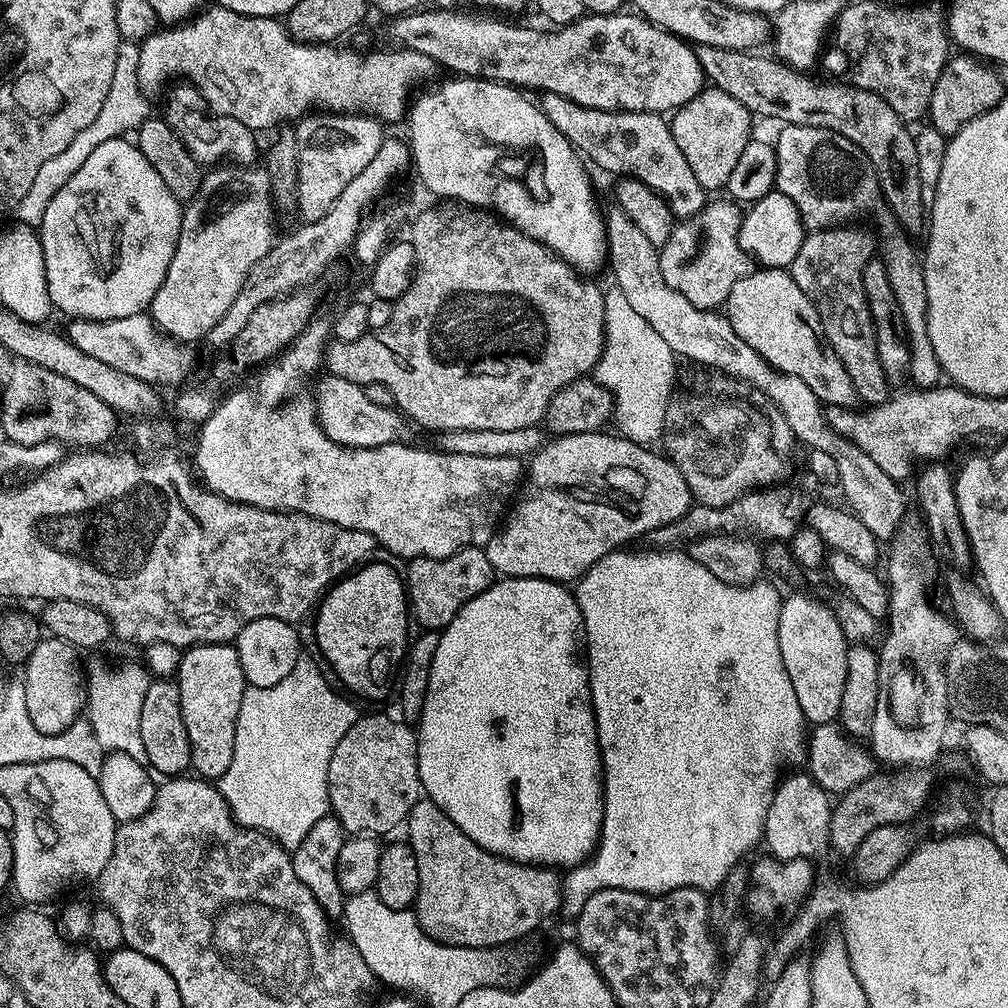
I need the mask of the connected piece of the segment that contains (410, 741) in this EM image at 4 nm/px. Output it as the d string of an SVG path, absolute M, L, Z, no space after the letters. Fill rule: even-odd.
M361 715L354 726L346 730L342 742L334 746L328 771L328 807L331 815L344 827L345 833L380 834L376 832L388 832L399 824L401 827L407 821L410 810L422 798L415 731L403 719L395 719Z

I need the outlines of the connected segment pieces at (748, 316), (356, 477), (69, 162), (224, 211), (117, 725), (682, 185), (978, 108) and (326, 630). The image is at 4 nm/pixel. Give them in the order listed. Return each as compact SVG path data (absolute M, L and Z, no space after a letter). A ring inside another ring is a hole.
M761 267L734 282L726 315L734 334L746 346L753 348L776 371L806 382L821 404L835 409L852 408L857 403L854 382L850 382L850 374L846 374L842 362L838 362L834 350L825 341L818 314L810 298L798 290L791 271Z
M313 319L304 332L298 334L292 344L288 345L275 358L268 360L259 369L259 372L261 371L260 376L254 377L245 388L240 388L237 392L229 391L217 404L216 409L212 411L210 418L206 418L203 424L199 425L198 432L200 432L200 437L196 440L196 468L194 464L194 472L199 483L207 491L217 492L223 500L233 504L249 504L255 508L265 508L271 512L291 512L325 520L343 528L362 530L366 534L373 536L381 549L385 548L386 551L393 552L396 556L404 556L403 558L425 556L426 558L441 560L463 548L484 548L487 546L492 541L493 536L496 535L498 525L505 515L504 503L508 499L511 501L521 487L522 477L526 472L521 457L482 458L478 454L454 454L453 452L443 452L441 450L426 452L420 448L410 448L406 442L387 444L377 448L347 448L330 438L326 438L326 434L320 429L320 424L316 421L316 394L313 385L311 383L308 385L304 381L310 379L316 371L321 371L324 362L324 349L330 343L329 321L320 319Z
M121 40L118 46L118 58L114 62L114 82L110 82L110 91L106 93L106 102L102 102L102 110L98 110L98 118L62 150L62 154L54 154L54 158L48 159L46 163L38 170L38 175L34 178L34 183L30 185L30 190L22 197L22 202L18 202L14 213L15 219L24 226L39 226L42 218L46 214L46 206L50 206L50 198L78 174L78 169L90 154L102 142L110 142L127 137L135 133L144 125L144 121L149 119L148 104L149 97L145 96L144 91L138 86L138 54L140 53L140 44L134 40ZM129 132L129 133L128 133Z
M216 166L209 172L212 173L201 179L196 195L183 209L174 258L170 258L166 278L162 278L162 286L158 286L158 294L154 294L150 305L150 315L156 327L177 342L203 341L207 337L218 318L222 318L222 314L230 310L234 298L238 298L238 290L242 290L242 282L246 282L252 267L266 258L278 239L278 208L272 198L272 183L263 167Z
M139 663L124 664L121 668L96 668L86 676L86 719L105 753L121 752L142 765L147 765L146 750L142 750L142 701L150 676Z
M553 92L543 93L539 97L538 107L545 118L572 143L572 147L581 157L589 161L592 159L602 171L613 172L616 178L641 180L667 200L668 209L672 211L673 217L691 218L700 215L700 211L704 209L706 189L698 182L698 178L694 178L694 170L690 170L686 158L682 158L682 150L678 150L678 142L674 142L669 121L661 113L603 112L597 108L583 108Z
M971 54L956 55L944 65L926 113L926 120L931 128L947 138L956 136L958 130L962 130L962 126L966 126L974 118L994 110L1006 94L1006 85L995 67Z
M372 563L357 567L351 574L331 585L319 601L314 617L316 616L316 644L320 647L321 654L328 659L329 666L336 671L337 678L349 688L347 691L357 692L368 700L380 700L391 688L393 691L398 669L406 656L406 645L410 640L410 605L401 573L399 576L388 564Z

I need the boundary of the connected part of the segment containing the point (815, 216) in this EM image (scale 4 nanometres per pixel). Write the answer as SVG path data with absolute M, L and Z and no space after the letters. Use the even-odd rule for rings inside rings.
M785 124L774 139L776 149L775 191L786 194L800 211L800 221L808 232L856 222L860 212L881 207L880 183L874 166L854 142L833 128L811 124Z

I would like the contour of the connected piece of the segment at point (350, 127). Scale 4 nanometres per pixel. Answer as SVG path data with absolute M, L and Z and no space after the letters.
M317 111L300 117L295 125L298 146L298 186L294 208L300 211L300 220L307 222L322 218L330 206L346 190L346 185L366 170L366 165L378 154L378 146L386 138L386 128L374 116L347 112Z

